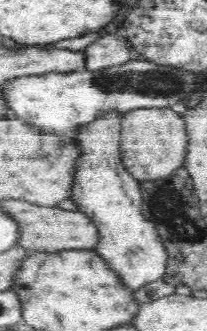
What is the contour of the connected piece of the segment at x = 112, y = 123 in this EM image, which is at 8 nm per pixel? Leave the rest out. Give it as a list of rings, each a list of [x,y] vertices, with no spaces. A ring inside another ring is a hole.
[[[105,116],[95,124],[82,127],[81,144],[87,154],[79,160],[71,199],[79,211],[86,212],[98,224],[102,242],[95,251],[110,261],[111,268],[119,271],[131,287],[140,288],[162,278],[166,251],[158,239],[153,224],[142,213],[142,185],[122,163],[120,155],[121,116]]]

